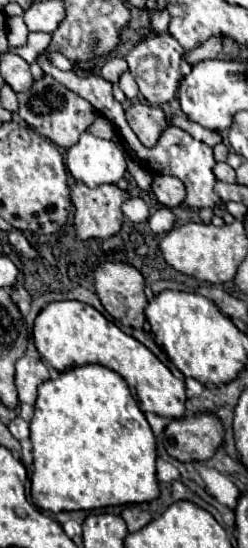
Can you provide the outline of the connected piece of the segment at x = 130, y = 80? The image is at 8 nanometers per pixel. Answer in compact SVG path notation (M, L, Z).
M129 72L121 74L121 78L119 78L119 88L125 92L125 96L127 96L129 100L137 100L139 88L137 88L137 84L135 84L135 78L133 78Z

